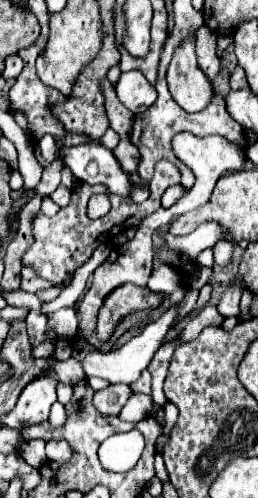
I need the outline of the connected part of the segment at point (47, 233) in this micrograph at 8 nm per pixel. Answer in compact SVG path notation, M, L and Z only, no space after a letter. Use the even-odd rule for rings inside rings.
M170 161L156 163L156 171L154 171L154 177L152 177L152 193L150 193L150 197L144 203L140 203L140 205L128 201L128 211L124 207L124 203L126 203L124 197L122 199L120 197L112 197L112 209L110 209L110 213L104 219L88 219L86 205L88 205L88 199L94 193L106 193L106 195L110 195L108 189L100 187L100 185L88 187L88 183L78 183L74 187L74 191L72 191L72 201L70 201L68 207L60 209L54 217L46 217L44 213L36 215L36 219L34 219L34 239L36 241L26 251L26 255L22 257L24 265L32 265L40 277L44 277L44 279L48 279L48 281L52 281L54 285L60 287L64 279L68 279L82 263L86 263L90 259L90 255L94 253L94 249L100 243L108 241L114 235L112 227L116 227L116 225L120 229L128 227L128 225L132 225L136 221L142 221L150 213L158 211L162 207L160 205L162 193L166 191L166 187L180 183L180 177L182 177L180 169L176 165L172 165ZM70 227L74 227L74 229L70 229Z

